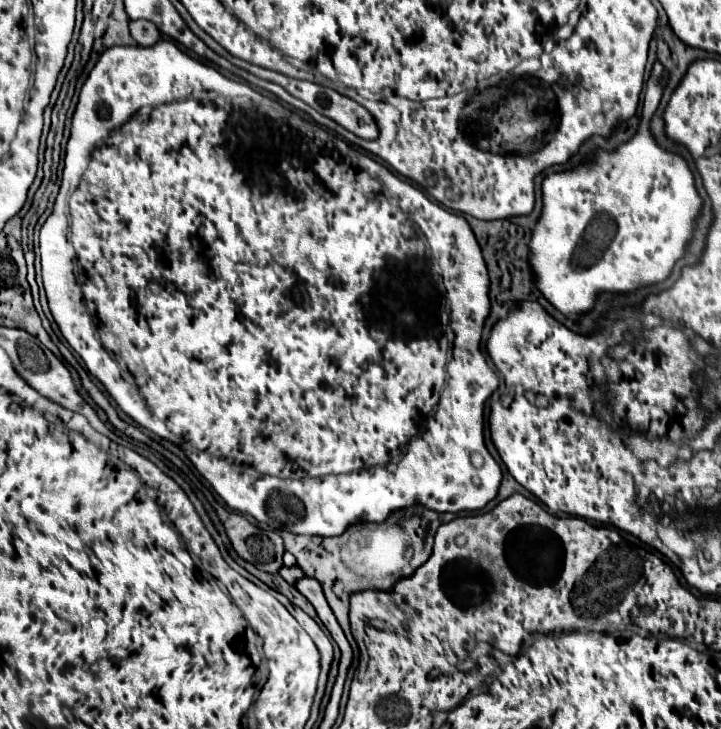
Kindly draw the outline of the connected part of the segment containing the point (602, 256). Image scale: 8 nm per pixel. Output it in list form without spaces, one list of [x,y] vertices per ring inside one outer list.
[[[656,61],[648,79],[642,123],[628,143],[618,147],[614,153],[600,151],[590,163],[574,171],[554,173],[542,183],[544,211],[534,227],[530,243],[532,271],[536,271],[536,283],[542,295],[564,315],[578,315],[592,309],[596,293],[600,291],[626,293],[640,285],[664,281],[674,263],[684,255],[686,243],[692,239],[694,219],[702,205],[694,187],[694,175],[682,157],[660,149],[648,131],[648,119],[662,97],[662,77],[664,67]]]

